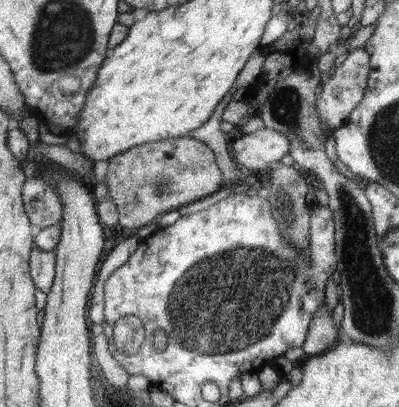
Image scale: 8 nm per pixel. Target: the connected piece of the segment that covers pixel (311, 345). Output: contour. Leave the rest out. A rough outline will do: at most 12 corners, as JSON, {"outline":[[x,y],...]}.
{"outline":[[323,303],[301,347],[307,357],[337,345],[341,331]]}

